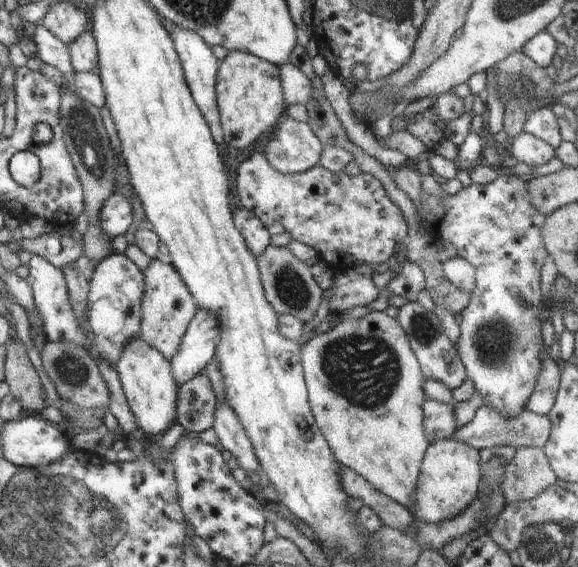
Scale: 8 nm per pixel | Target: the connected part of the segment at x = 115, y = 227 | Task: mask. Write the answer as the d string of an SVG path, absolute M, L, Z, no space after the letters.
M113 193L98 212L98 227L113 239L120 234L125 234L133 224L133 207L130 202Z

